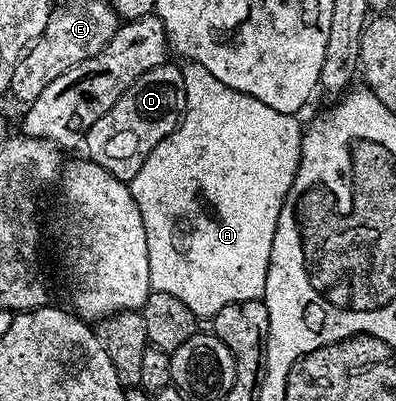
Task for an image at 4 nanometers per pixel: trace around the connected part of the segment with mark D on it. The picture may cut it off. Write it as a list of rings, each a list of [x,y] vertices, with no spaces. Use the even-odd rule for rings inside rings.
[[[169,61],[158,65],[158,69],[150,69],[150,73],[142,73],[85,135],[83,146],[87,158],[119,180],[130,183],[153,148],[180,122],[186,101],[186,81],[182,81],[182,70],[174,63]]]

